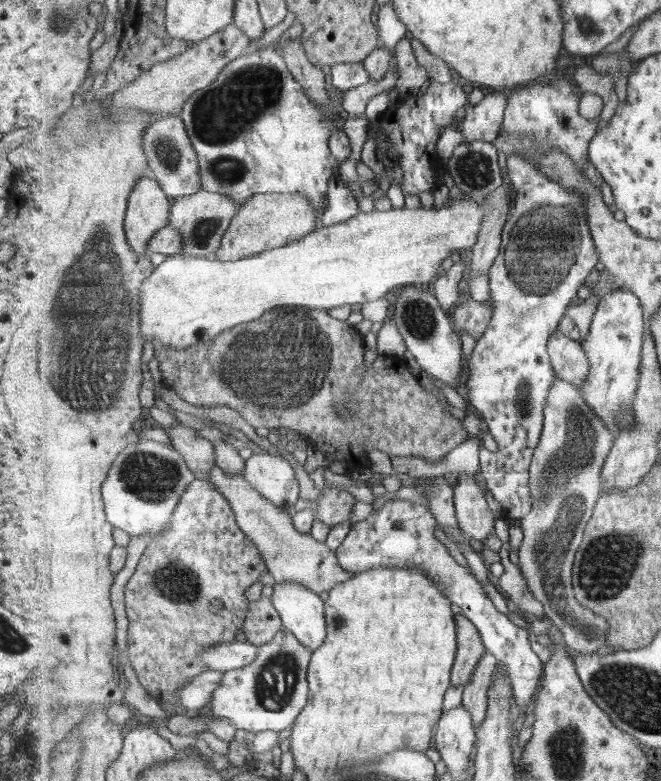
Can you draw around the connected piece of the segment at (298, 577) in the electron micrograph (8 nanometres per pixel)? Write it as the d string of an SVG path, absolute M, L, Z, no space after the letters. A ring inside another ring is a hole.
M216 465L211 470L209 481L231 500L231 508L235 509L239 526L262 550L262 556L266 560L269 573L273 576L273 582L278 584L298 582L301 587L319 595L322 592L329 593L337 584L347 582L353 577L352 572L340 565L336 552L331 550L326 542L315 540L310 533L299 532L294 526L291 514L257 492L243 474L227 476L225 470Z

